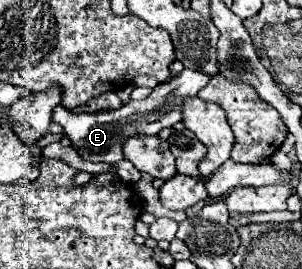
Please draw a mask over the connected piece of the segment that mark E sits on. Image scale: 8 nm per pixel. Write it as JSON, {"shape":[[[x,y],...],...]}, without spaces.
{"shape":[[[184,70],[170,82],[158,84],[146,100],[132,100],[118,110],[94,112],[94,114],[72,114],[68,108],[58,106],[52,114],[52,122],[64,128],[64,134],[72,140],[76,152],[90,162],[116,164],[124,158],[122,144],[136,134],[158,134],[162,128],[170,128],[182,120],[182,102],[186,96],[196,96],[200,88],[208,84],[208,76],[198,70]]]}

